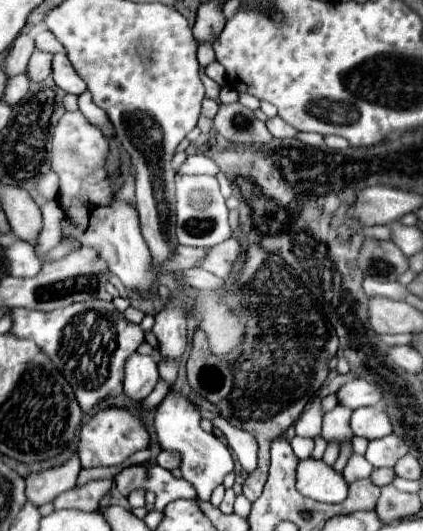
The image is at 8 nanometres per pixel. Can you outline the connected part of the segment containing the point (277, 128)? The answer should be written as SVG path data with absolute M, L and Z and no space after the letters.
M280 116L268 118L268 120L266 120L266 126L268 126L270 134L276 136L276 138L292 138L292 136L298 134L298 130L292 128L288 122L284 122Z

